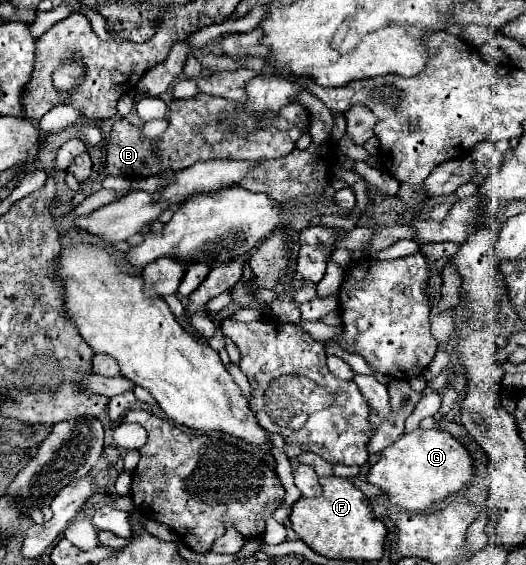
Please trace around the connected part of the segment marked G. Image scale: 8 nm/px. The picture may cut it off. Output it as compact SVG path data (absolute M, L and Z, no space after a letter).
M417 428L381 452L381 458L371 466L367 480L381 488L393 506L407 512L425 512L435 502L465 492L471 486L473 476L473 458L449 432L439 428Z

